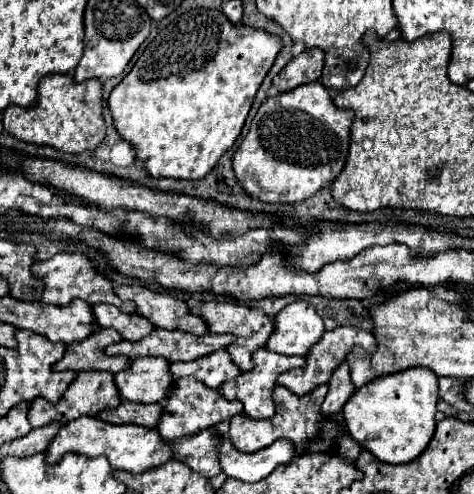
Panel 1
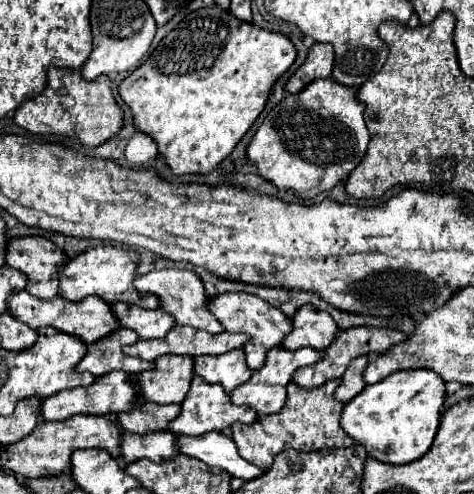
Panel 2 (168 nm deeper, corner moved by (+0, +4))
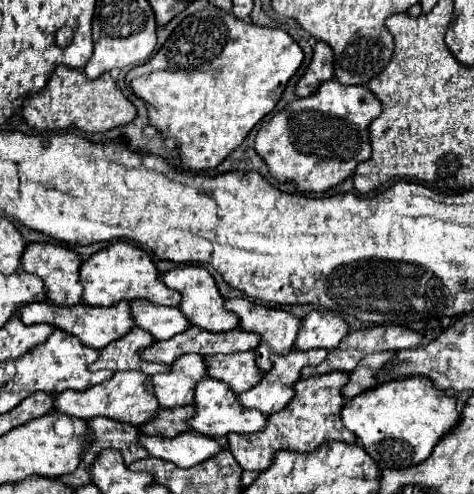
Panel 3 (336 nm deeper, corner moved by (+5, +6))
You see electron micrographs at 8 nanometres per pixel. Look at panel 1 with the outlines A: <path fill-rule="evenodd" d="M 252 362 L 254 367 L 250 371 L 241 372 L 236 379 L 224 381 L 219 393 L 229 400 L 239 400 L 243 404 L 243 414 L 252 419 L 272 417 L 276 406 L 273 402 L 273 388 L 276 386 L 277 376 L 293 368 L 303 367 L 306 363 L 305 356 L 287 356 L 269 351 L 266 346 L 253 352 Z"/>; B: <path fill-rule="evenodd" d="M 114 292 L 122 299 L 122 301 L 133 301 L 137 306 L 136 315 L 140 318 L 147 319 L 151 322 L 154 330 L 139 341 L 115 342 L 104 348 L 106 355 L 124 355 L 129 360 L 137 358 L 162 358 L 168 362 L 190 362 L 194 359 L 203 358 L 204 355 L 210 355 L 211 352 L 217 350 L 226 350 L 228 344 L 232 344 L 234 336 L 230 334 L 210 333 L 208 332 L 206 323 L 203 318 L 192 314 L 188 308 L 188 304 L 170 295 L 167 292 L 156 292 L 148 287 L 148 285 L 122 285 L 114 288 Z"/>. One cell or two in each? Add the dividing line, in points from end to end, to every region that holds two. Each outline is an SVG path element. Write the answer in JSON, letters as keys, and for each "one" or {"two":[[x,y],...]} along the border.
{"A":"one","B":{"two":[[154,328],[185,330],[198,335],[208,332]]}}

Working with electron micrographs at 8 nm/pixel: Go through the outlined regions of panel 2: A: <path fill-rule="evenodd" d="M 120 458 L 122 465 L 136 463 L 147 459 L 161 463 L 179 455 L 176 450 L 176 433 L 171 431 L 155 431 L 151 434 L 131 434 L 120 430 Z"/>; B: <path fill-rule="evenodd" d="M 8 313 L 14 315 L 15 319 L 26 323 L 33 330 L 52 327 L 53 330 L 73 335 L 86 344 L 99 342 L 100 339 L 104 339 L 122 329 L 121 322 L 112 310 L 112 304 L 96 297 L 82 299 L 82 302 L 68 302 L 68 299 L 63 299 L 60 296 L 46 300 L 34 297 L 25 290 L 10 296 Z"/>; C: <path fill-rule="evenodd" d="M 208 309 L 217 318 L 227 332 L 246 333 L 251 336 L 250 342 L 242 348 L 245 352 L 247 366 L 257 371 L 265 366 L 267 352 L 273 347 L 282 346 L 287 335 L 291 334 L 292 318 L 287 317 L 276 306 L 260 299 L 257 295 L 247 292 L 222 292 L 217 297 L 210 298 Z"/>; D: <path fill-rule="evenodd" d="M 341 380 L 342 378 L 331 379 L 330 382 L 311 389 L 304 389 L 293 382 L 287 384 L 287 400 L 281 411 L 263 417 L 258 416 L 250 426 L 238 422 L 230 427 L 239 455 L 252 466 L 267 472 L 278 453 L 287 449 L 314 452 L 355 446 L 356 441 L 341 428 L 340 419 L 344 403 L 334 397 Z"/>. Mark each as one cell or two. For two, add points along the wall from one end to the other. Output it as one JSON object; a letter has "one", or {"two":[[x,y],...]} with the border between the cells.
{"A":"one","B":"one","C":"one","D":"one"}

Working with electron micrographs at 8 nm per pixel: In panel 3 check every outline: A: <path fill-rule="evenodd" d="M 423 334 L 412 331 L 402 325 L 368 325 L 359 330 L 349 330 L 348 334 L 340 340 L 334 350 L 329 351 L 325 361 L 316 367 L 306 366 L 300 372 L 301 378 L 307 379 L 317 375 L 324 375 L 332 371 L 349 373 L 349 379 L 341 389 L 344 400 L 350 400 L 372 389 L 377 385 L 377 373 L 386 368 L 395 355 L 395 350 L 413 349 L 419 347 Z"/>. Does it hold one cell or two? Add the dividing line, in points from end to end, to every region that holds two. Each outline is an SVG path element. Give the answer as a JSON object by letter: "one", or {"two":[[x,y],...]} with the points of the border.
{"A":{"two":[[394,352],[386,350],[369,353],[357,363],[349,374]]}}

